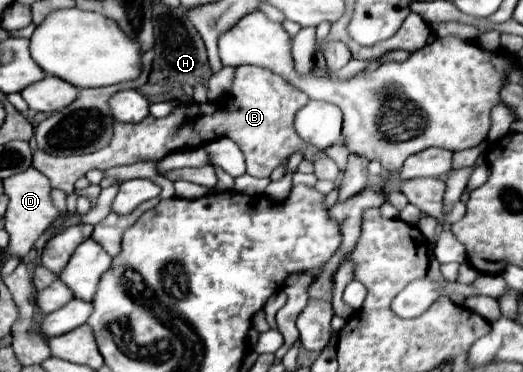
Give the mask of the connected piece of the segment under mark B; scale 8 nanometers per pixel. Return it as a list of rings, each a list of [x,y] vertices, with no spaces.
[[[239,66],[235,72],[233,88],[227,100],[221,104],[189,104],[177,108],[167,118],[147,116],[139,124],[115,122],[115,134],[107,148],[79,156],[51,156],[43,150],[35,150],[33,166],[51,180],[53,188],[71,194],[77,178],[85,176],[93,168],[107,170],[113,166],[125,166],[143,160],[161,160],[163,156],[175,150],[203,146],[215,138],[231,138],[245,154],[247,174],[255,178],[269,178],[269,174],[295,152],[301,152],[305,160],[315,162],[319,148],[301,140],[293,128],[295,112],[303,108],[307,102],[307,94],[287,84],[275,72],[261,66]]]

